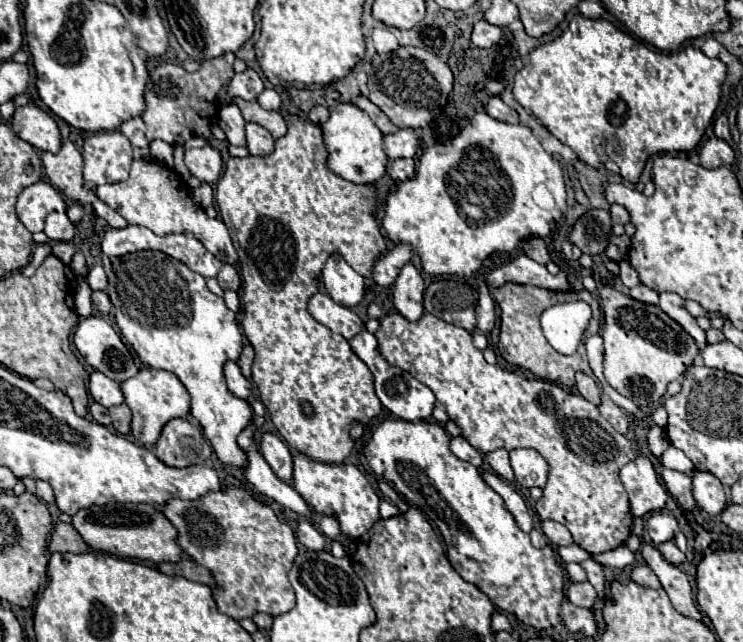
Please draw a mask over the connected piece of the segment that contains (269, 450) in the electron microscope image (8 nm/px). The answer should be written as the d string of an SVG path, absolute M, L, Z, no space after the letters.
M264 434L260 440L260 452L264 460L270 464L272 472L280 476L280 480L292 480L292 454L288 446L276 434Z

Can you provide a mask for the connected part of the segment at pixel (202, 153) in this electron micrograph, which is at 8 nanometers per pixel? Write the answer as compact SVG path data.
M202 146L202 148L190 148L186 150L184 162L192 176L196 176L200 182L214 184L220 178L222 170L222 158L216 148Z

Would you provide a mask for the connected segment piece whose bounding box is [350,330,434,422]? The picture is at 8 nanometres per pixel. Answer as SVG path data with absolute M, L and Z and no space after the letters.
M368 330L360 332L360 336L352 338L350 340L350 346L352 350L360 356L360 360L366 362L366 366L370 368L370 372L374 374L374 386L376 386L376 396L380 398L380 402L392 412L396 414L398 418L402 420L408 420L408 422L416 422L416 420L426 420L432 416L432 410L434 410L434 396L432 396L432 390L428 386L424 386L422 382L418 382L410 372L398 368L398 366L392 366L378 350L378 344L376 344L376 338L374 334L370 334Z

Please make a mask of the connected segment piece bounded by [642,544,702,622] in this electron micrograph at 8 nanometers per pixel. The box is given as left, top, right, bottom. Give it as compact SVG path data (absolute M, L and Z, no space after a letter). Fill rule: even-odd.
M652 544L644 546L642 556L646 558L648 566L654 570L654 574L662 582L662 588L668 592L674 608L682 616L702 622L702 616L700 616L700 612L698 612L698 608L694 604L694 596L692 596L692 590L690 590L686 574L682 570L678 570L674 564L668 564L660 556L660 552L656 552L656 546L652 546Z

